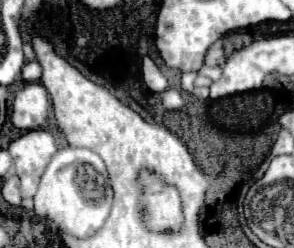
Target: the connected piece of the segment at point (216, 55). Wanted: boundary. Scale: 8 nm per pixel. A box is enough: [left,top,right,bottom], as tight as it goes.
[206,40,226,66]

